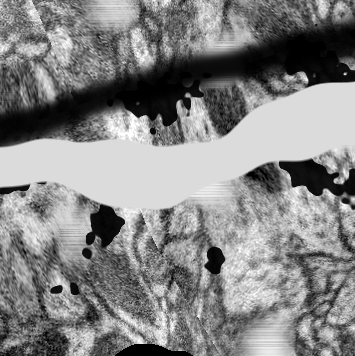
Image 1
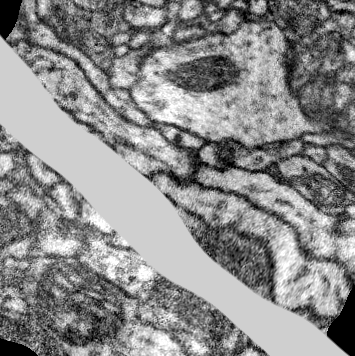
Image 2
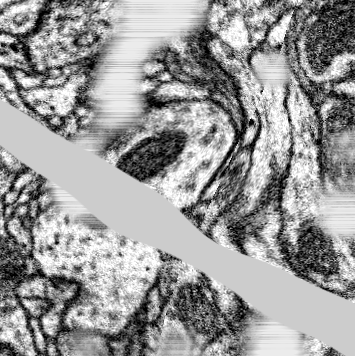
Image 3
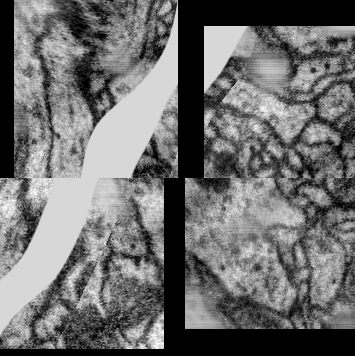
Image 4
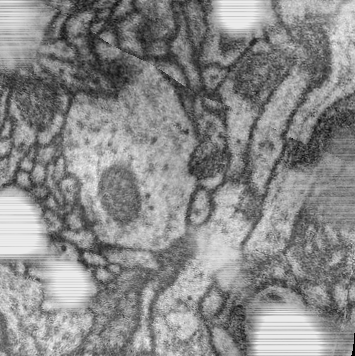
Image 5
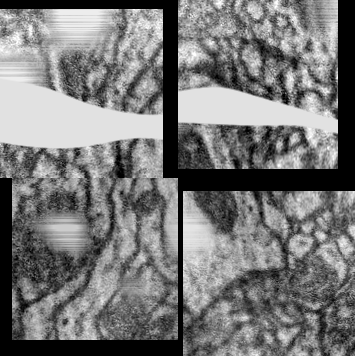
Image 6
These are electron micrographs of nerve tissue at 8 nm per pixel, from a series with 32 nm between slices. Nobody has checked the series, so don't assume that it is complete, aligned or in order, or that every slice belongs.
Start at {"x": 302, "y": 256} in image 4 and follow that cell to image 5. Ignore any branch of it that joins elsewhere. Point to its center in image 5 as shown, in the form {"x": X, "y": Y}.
{"x": 60, "y": 47}

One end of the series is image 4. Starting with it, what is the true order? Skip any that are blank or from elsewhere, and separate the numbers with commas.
4, 1, 3, 5, 2, 6

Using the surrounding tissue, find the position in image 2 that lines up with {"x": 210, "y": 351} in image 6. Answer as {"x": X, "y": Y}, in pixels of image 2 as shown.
{"x": 344, "y": 125}

